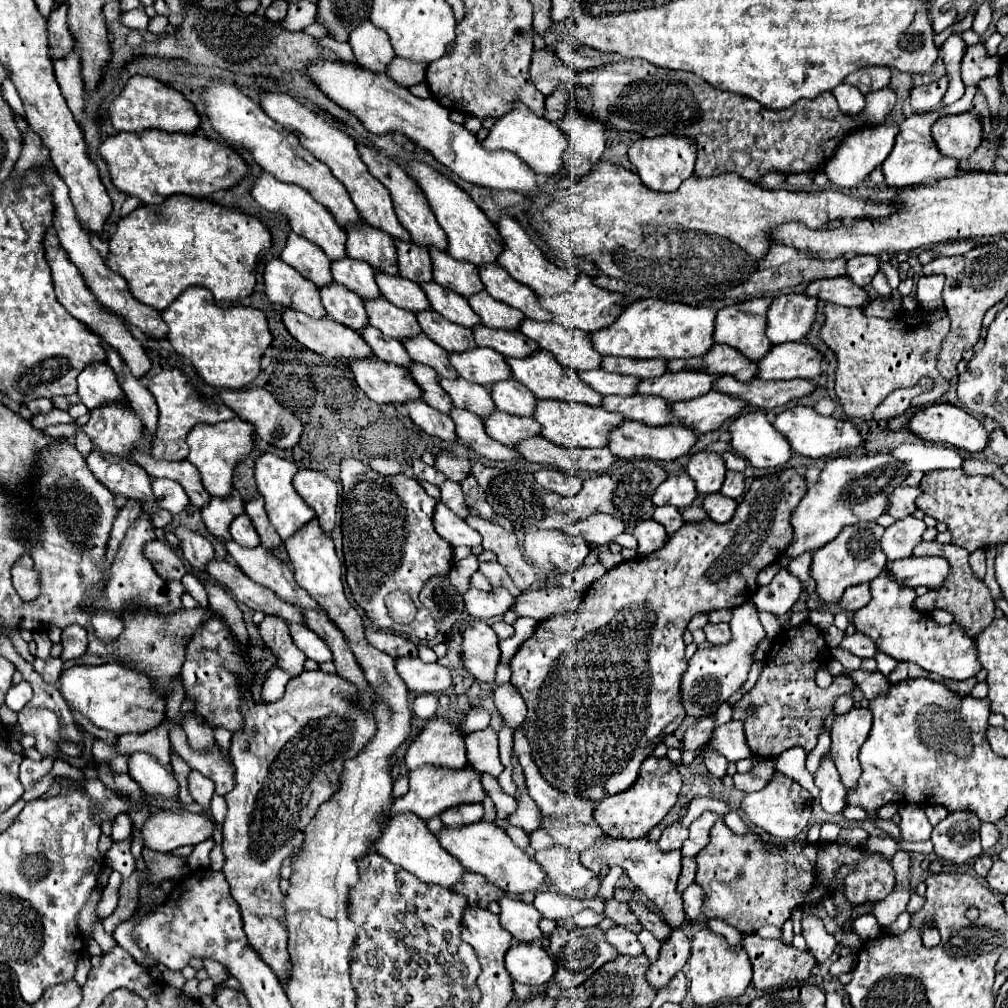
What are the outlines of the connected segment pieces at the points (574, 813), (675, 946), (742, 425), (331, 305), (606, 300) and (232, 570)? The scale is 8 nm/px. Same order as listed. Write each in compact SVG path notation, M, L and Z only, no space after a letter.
M518 727L514 731L514 755L518 757L518 763L524 769L528 795L536 801L536 805L542 813L556 815L556 817L574 817L576 823L592 821L592 809L596 807L596 803L562 793L560 789L548 785L548 781L542 777L538 765L532 759L532 751L530 751L530 743L524 735L524 727Z
M672 929L670 937L662 943L662 951L656 963L650 965L648 969L648 981L650 985L656 985L656 989L670 983L670 979L683 969L686 959L690 953L690 941L684 935L682 929Z
M760 409L736 417L730 423L728 431L732 435L730 445L734 453L744 457L758 469L780 467L792 455L786 437L776 433L772 423Z
M332 281L324 287L320 287L320 297L322 297L322 305L324 305L326 313L334 321L338 321L354 331L360 331L368 323L368 317L364 317L362 299L348 287Z
M580 273L580 277L576 277L574 285L566 293L560 293L560 295L554 295L554 297L540 297L538 301L540 301L542 309L552 313L552 317L556 317L562 325L576 327L576 329L582 329L586 333L594 333L598 329L608 327L610 321L614 321L622 313L622 309L626 305L624 295L596 287L590 281L590 277L584 275L584 273Z
M212 559L206 565L206 573L214 577L218 583L226 585L230 593L236 597L236 601L248 605L252 611L260 609L266 615L282 617L288 623L302 621L300 609L296 605L282 601L280 597L276 597L276 593L272 593L272 589L254 583L250 577L246 577L240 571L238 565L222 559Z

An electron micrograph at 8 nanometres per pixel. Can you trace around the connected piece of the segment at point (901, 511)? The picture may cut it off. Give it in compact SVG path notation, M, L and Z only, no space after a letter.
M900 487L896 493L892 493L892 505L890 505L890 513L894 519L902 519L910 513L914 513L916 507L916 499L922 495L920 487Z

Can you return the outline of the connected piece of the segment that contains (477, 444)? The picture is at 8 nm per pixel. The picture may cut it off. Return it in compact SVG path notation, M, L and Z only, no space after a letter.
M452 407L450 417L456 423L456 435L478 455L492 461L508 461L520 457L514 449L500 445L498 441L492 441L492 437L484 433L484 423L476 413L470 413L468 409Z

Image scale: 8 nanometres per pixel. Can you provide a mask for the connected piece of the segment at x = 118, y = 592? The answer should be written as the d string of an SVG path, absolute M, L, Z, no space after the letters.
M140 517L126 533L126 539L122 541L118 555L112 563L112 577L108 581L106 597L94 605L94 617L92 617L92 627L100 639L114 639L122 633L122 621L120 621L120 611L124 611L128 605L138 605L138 607L148 607L158 613L172 613L180 609L180 597L186 591L180 581L164 581L162 577L156 575L152 563L142 555L142 547L146 541L154 539L154 527L148 521L148 517Z

